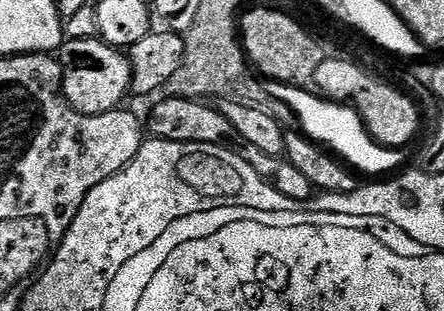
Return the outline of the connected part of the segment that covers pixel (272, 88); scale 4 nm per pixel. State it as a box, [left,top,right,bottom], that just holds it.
[266,82,405,175]

